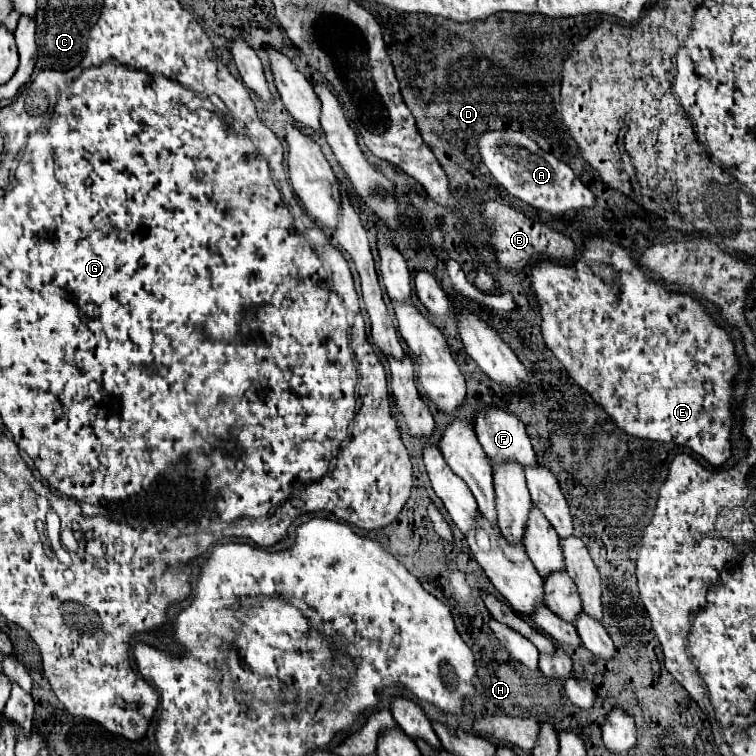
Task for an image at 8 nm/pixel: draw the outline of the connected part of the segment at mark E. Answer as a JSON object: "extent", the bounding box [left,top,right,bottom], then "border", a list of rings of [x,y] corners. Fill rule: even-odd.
{"extent":[531,239,737,467],"border":[[[593,239],[573,265],[539,263],[533,267],[531,285],[541,307],[541,333],[547,347],[563,363],[573,381],[607,409],[613,423],[629,435],[675,441],[699,453],[713,467],[731,457],[731,381],[737,359],[731,337],[689,295],[679,295],[655,285],[623,247]]]}

